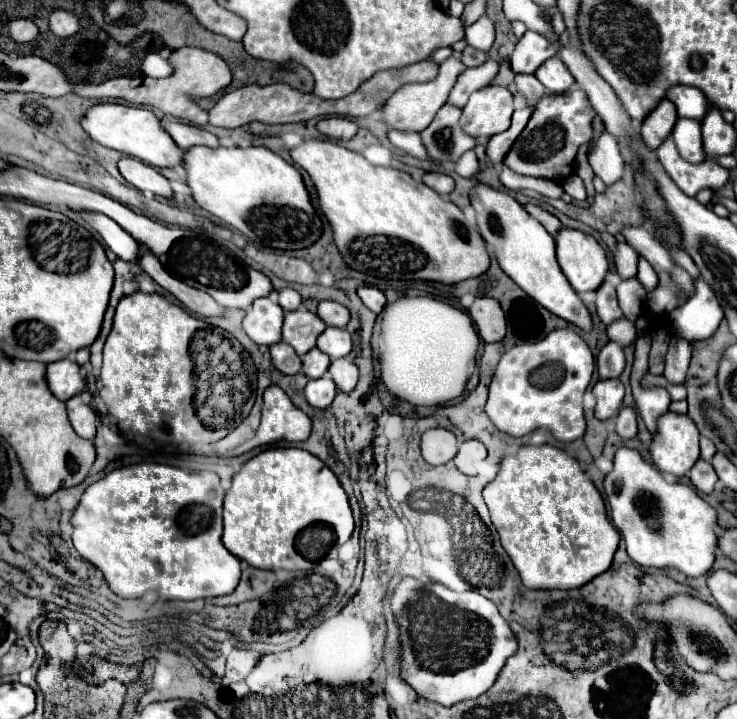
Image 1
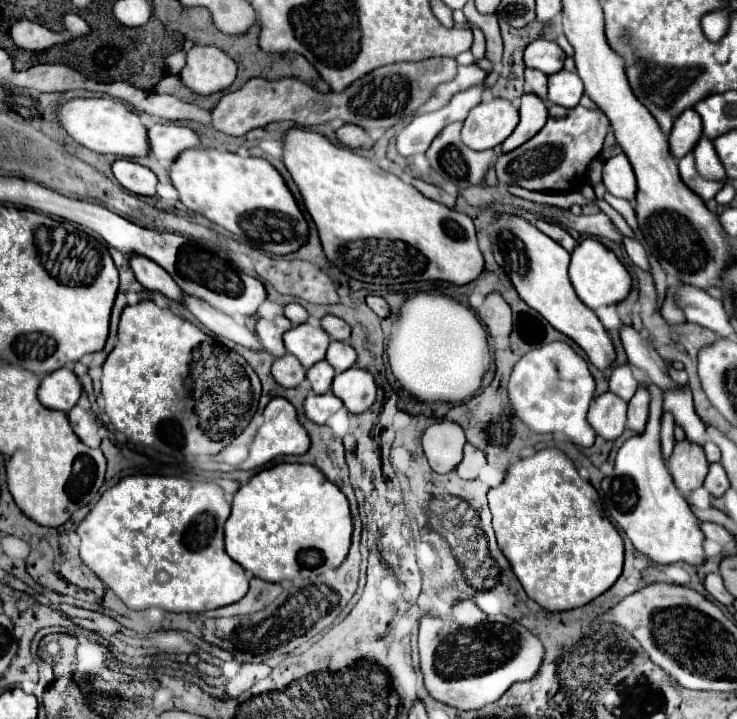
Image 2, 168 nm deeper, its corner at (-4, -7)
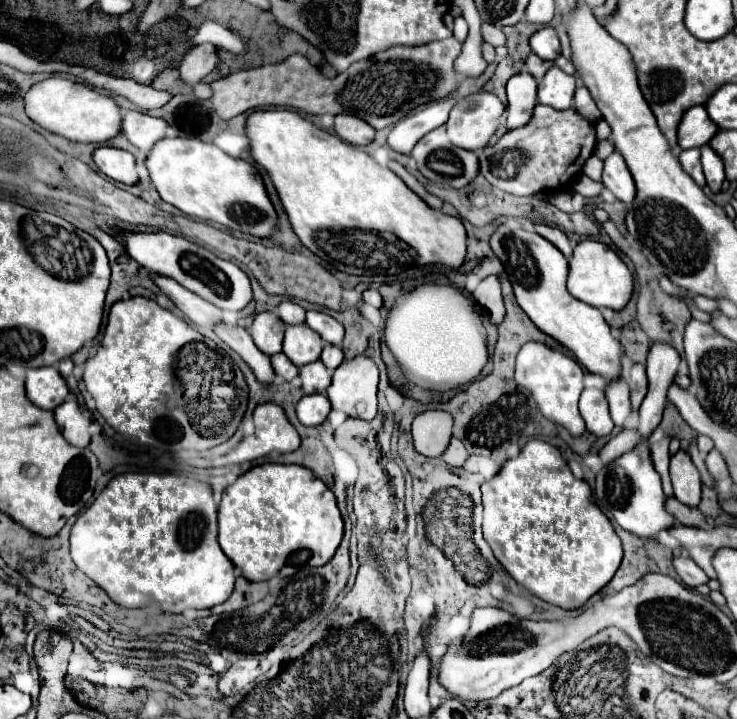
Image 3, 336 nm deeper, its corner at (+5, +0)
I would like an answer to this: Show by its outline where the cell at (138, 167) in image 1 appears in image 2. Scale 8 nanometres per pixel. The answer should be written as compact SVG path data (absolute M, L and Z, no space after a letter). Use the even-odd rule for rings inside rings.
M118 159L114 161L112 171L124 189L136 195L148 195L148 197L156 195L158 177L148 167L142 167L140 163L134 163L128 159Z

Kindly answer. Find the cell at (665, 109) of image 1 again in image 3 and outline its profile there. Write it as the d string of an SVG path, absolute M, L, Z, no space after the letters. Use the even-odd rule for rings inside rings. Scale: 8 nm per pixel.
M693 106L683 114L679 124L679 146L685 148L701 148L705 146L717 132L717 124L709 120L705 106Z

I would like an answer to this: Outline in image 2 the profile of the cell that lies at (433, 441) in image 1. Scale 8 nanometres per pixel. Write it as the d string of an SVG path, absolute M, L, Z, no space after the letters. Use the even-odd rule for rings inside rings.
M440 421L430 425L424 431L422 447L430 467L436 473L450 473L462 461L462 447L464 447L464 431L458 423Z

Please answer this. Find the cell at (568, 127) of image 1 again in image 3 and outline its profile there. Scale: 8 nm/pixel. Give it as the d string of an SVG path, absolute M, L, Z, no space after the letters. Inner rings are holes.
M537 104L529 124L509 130L493 146L477 150L479 172L485 180L489 180L489 184L515 196L533 196L539 192L567 188L593 154L595 142L593 124L587 122L575 108L559 112Z

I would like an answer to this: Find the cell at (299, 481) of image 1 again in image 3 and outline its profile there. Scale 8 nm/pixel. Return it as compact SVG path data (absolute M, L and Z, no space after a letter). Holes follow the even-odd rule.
M263 464L263 466L255 466L251 468L249 472L245 472L243 476L237 478L235 484L231 484L225 492L223 492L223 500L221 500L221 506L219 506L219 544L225 552L225 556L241 570L241 574L247 578L247 580L253 580L253 582L261 582L261 580L269 580L273 576L281 576L281 572L285 568L289 570L305 570L305 568L317 568L317 566L323 566L327 564L327 560L335 554L339 542L343 538L343 518L341 518L341 512L337 508L337 502L335 502L335 496L333 492L305 466L297 466L297 464Z

